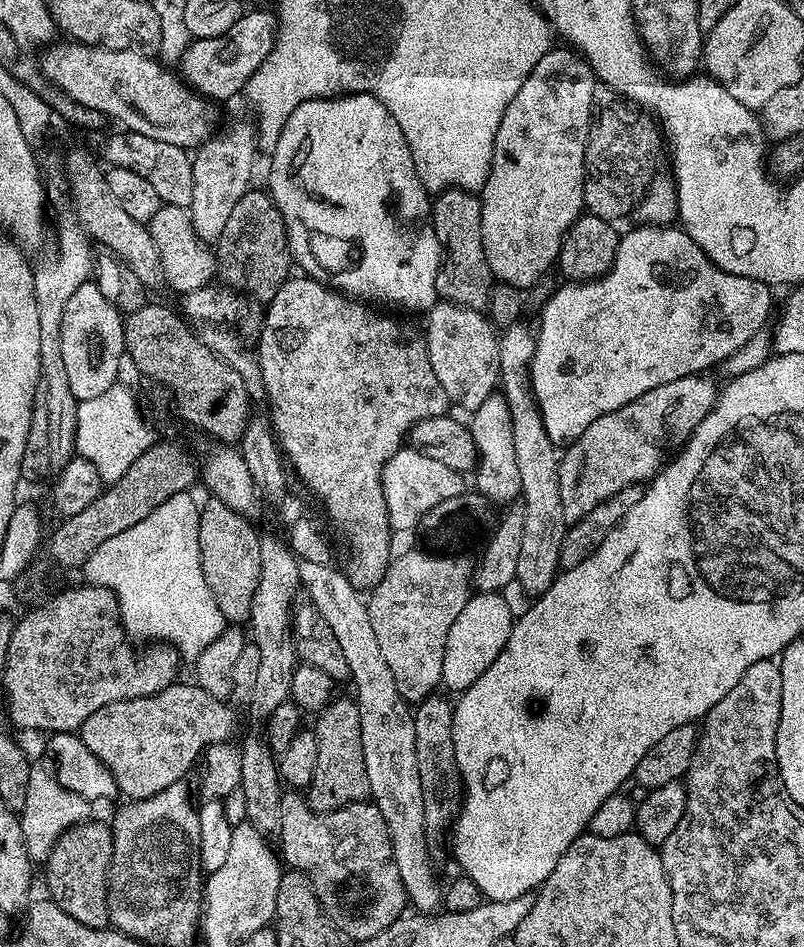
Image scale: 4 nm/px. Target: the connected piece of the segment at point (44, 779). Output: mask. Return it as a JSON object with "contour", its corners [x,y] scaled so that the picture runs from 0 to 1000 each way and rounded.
{"contour":[[[41,806],[37,813],[37,827],[32,833],[32,848],[27,850],[27,855],[22,860],[30,892],[36,906],[42,910],[58,909],[60,903],[65,901],[65,894],[70,892],[78,879],[87,876],[95,870],[106,870],[117,862],[116,846],[82,834],[77,826],[72,826],[63,806],[53,806]]]}

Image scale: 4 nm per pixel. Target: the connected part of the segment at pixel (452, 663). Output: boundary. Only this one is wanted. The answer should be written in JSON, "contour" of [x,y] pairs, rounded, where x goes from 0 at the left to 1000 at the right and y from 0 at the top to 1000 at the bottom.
{"contour":[[[592,625],[587,627],[578,636],[570,653],[565,654],[565,659],[555,672],[549,710],[551,725],[557,725],[558,732],[571,733],[578,731],[585,724],[590,724],[590,720],[595,720],[595,716],[600,716],[600,712],[604,712],[604,707],[609,707],[609,699],[614,699],[614,695],[619,695],[619,691],[624,691],[624,682],[629,682],[629,674],[634,674],[638,658],[638,650],[634,648],[634,643],[629,640],[629,635],[623,626]]]}

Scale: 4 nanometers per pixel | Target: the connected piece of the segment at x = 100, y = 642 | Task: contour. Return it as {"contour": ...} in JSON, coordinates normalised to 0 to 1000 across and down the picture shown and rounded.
{"contour":[[[108,615],[101,616],[101,621],[85,621],[81,625],[71,627],[66,634],[56,636],[51,642],[45,642],[41,646],[35,646],[30,652],[19,656],[16,672],[12,676],[11,693],[7,695],[6,705],[2,709],[5,715],[5,735],[10,738],[10,756],[25,769],[36,769],[40,773],[55,773],[53,775],[63,775],[67,773],[88,773],[93,774],[102,767],[102,762],[107,762],[107,758],[112,758],[112,754],[117,754],[117,750],[127,750],[129,743],[137,741],[152,741],[162,737],[177,737],[187,733],[197,733],[197,729],[206,729],[206,724],[220,721],[224,710],[224,701],[226,702],[226,694],[213,680],[203,678],[190,679],[189,684],[184,684],[180,688],[169,690],[165,677],[154,665],[154,658],[149,656],[149,641],[147,640],[147,631],[134,621],[128,621],[121,617]]]}

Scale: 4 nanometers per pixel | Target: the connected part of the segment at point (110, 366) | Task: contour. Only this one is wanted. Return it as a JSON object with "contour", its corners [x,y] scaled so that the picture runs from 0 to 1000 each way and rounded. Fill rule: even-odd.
{"contour":[[[111,298],[97,302],[97,306],[92,306],[92,312],[82,318],[82,328],[77,332],[77,382],[82,386],[82,395],[87,402],[87,413],[92,415],[95,423],[102,423],[107,420],[122,420],[122,416],[137,412],[137,408],[142,408],[147,403],[144,397],[149,393],[149,383],[155,383],[157,369],[154,365],[154,334],[141,321],[132,319],[132,314],[128,313],[127,306],[122,306],[122,302],[117,298]]]}

